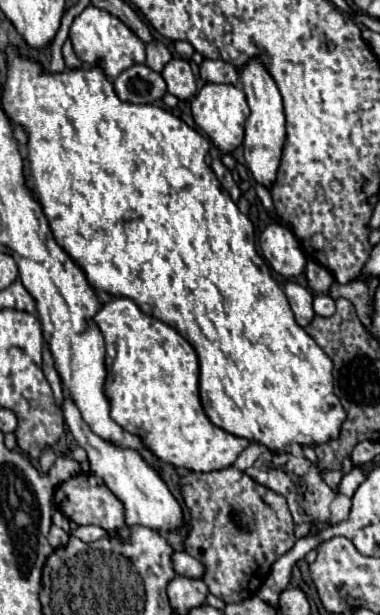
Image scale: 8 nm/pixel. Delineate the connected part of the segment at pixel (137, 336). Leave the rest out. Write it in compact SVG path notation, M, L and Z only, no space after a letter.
M112 298L94 316L106 340L106 384L104 392L110 400L110 416L134 436L140 436L146 450L156 458L176 468L188 468L192 472L214 472L234 464L238 454L250 444L246 438L232 436L214 426L200 406L198 396L198 356L194 348L168 324L144 314L130 298Z

